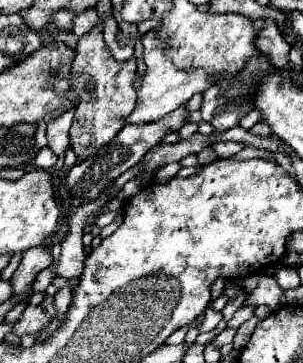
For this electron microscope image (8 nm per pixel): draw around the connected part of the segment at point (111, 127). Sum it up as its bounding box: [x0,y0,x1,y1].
[69,21,137,161]

